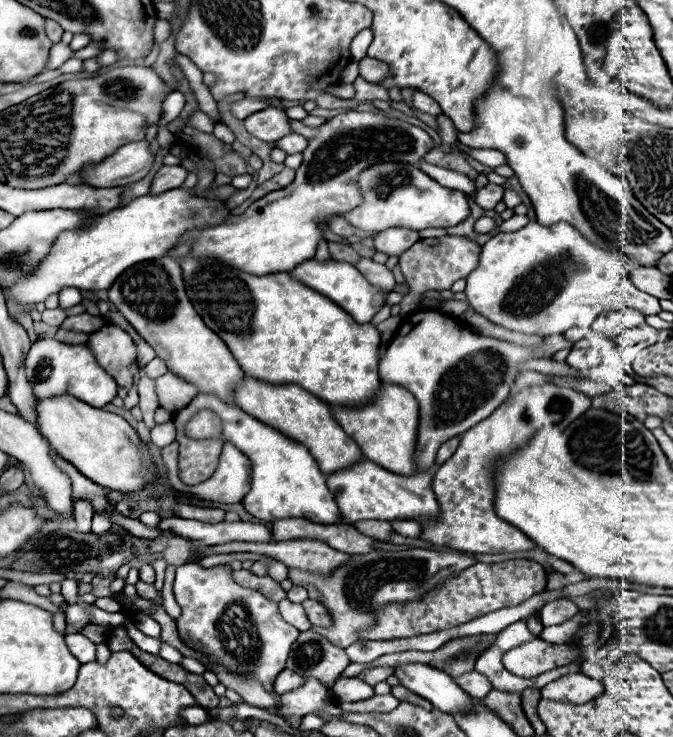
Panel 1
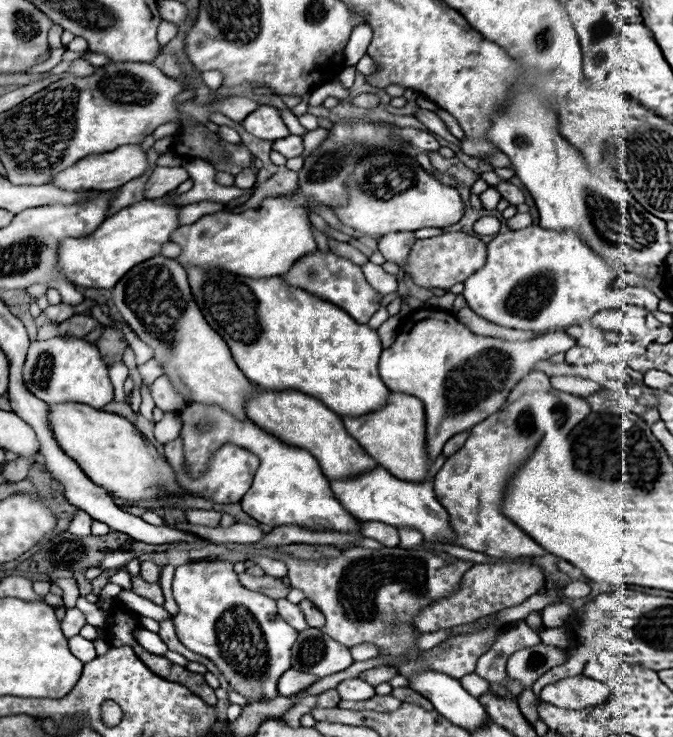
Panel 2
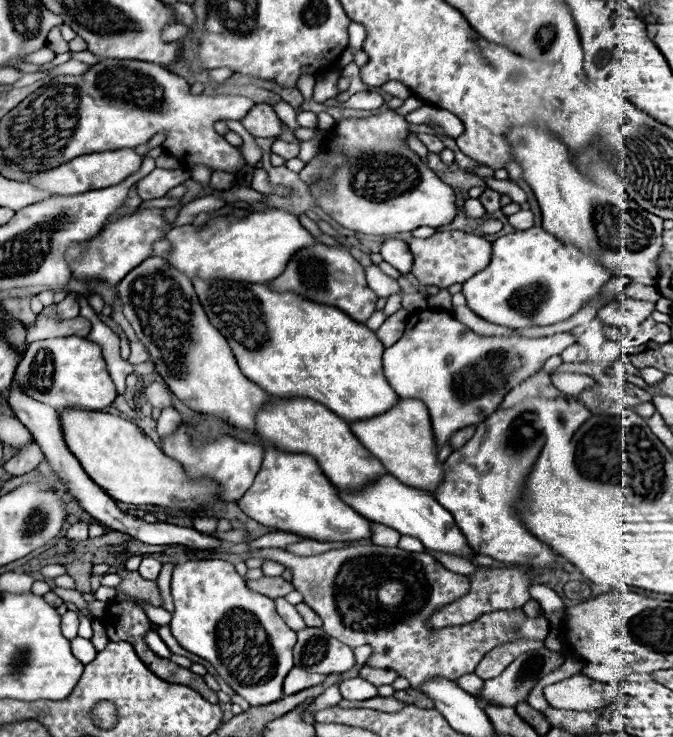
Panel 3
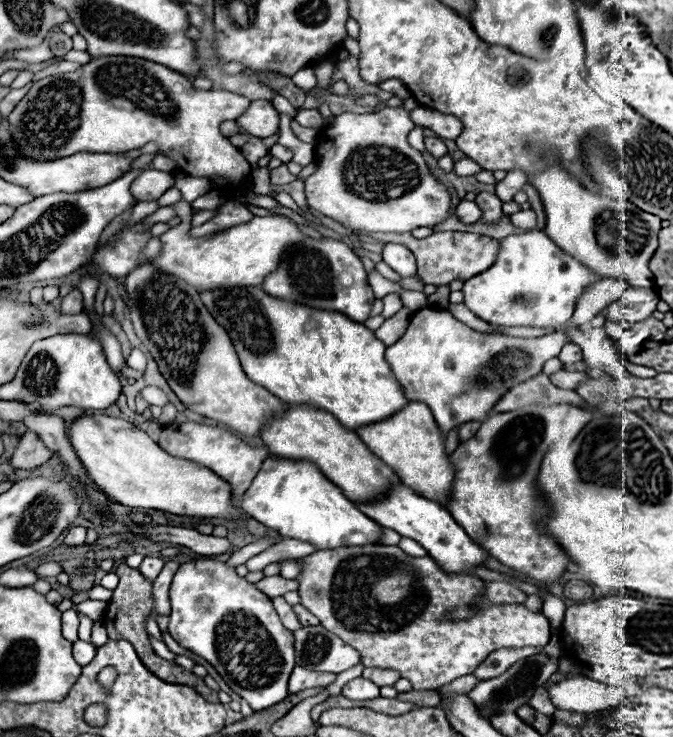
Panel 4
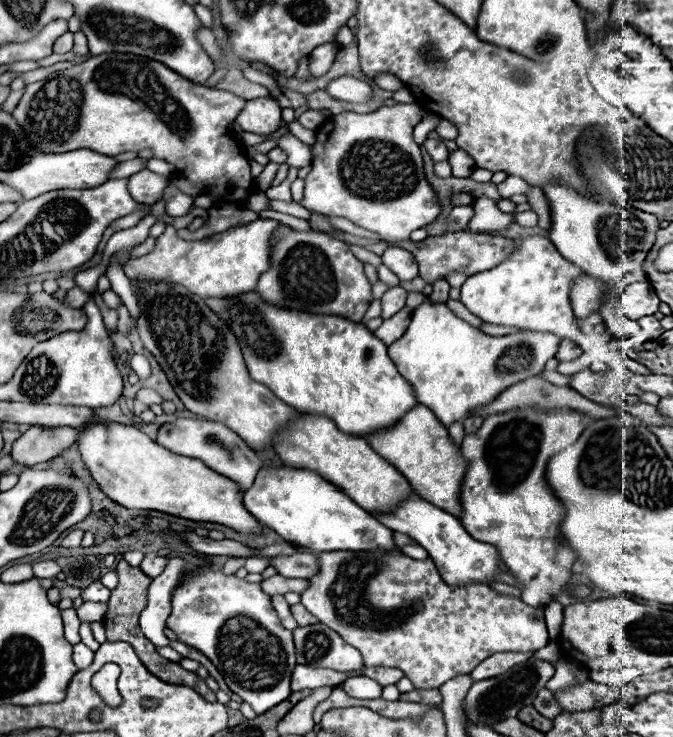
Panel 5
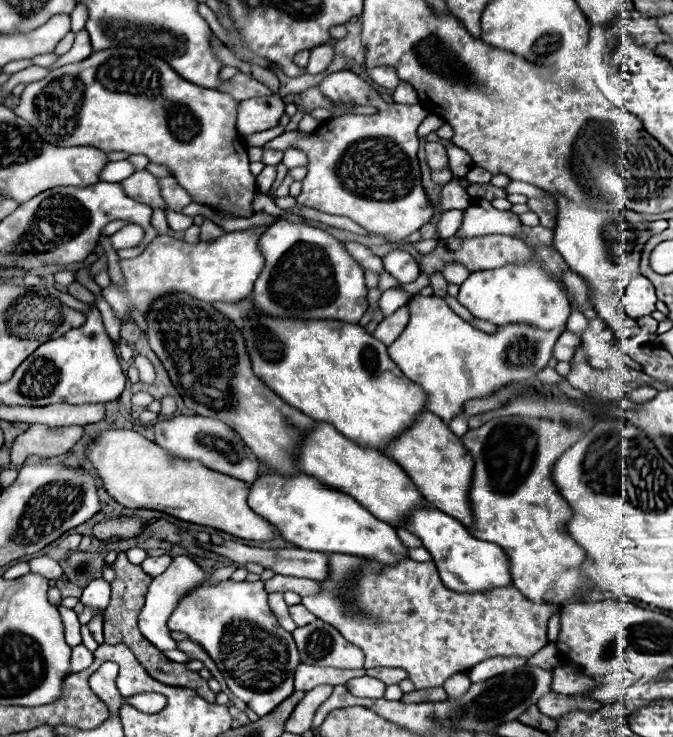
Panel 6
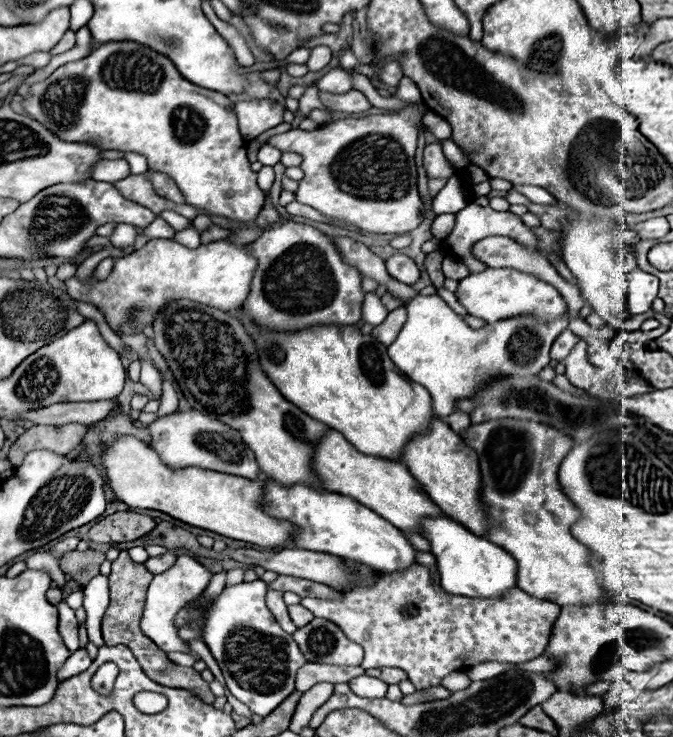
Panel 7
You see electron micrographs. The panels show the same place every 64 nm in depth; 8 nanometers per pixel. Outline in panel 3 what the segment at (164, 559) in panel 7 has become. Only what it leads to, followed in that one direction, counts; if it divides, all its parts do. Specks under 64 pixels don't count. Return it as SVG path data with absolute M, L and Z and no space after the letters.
M144 558L142 564L140 564L140 568L138 568L138 572L140 572L146 580L156 580L158 574L160 574L160 568L162 568L162 564L160 564L158 560L154 560L154 558Z

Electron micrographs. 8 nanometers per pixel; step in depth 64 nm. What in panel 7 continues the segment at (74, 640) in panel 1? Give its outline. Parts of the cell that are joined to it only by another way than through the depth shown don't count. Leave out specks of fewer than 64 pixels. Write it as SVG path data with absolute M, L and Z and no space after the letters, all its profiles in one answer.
M78 648L78 650L76 650L76 652L66 660L66 664L58 670L58 680L62 682L64 678L76 676L76 674L84 672L90 664L92 664L92 660L90 660L90 656L88 656L86 648Z

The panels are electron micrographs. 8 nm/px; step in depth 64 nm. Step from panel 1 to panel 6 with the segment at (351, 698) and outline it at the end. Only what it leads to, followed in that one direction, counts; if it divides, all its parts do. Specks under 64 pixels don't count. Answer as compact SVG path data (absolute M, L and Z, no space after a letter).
M360 676L360 678L352 678L346 682L346 688L350 694L358 696L358 698L380 698L384 696L386 686L372 676Z

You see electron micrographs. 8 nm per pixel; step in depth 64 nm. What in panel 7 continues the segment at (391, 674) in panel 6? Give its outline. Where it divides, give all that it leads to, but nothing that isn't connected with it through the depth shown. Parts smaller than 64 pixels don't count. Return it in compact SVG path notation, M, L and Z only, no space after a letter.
M372 668L372 670L366 670L368 676L376 676L380 680L384 680L386 684L398 684L402 680L406 680L406 672L400 670L400 668Z

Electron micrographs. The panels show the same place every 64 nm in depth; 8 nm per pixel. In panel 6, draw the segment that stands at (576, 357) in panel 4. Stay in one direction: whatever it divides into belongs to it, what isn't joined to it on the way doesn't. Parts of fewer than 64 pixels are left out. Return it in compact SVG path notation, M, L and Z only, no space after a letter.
M564 332L554 346L554 358L558 362L570 362L570 358L574 358L578 346L580 346L580 338L572 332Z

